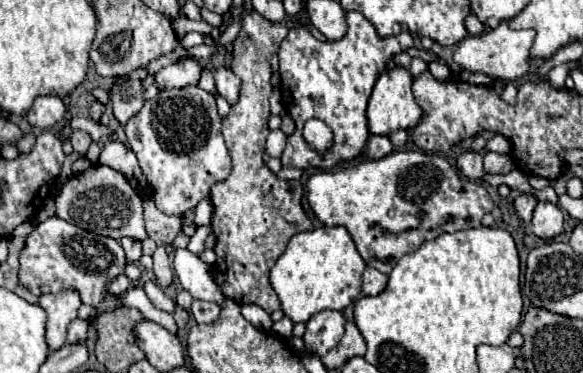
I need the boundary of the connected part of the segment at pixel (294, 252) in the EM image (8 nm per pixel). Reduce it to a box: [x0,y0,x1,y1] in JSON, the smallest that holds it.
[271,226,365,322]

